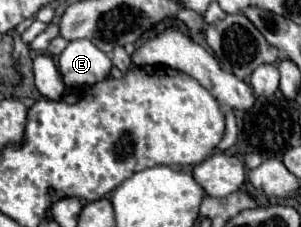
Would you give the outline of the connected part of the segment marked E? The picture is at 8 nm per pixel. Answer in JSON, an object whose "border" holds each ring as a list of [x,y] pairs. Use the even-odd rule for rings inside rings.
{"border":[[[73,40],[59,56],[59,72],[67,86],[93,86],[109,78],[111,58],[89,40]]]}

